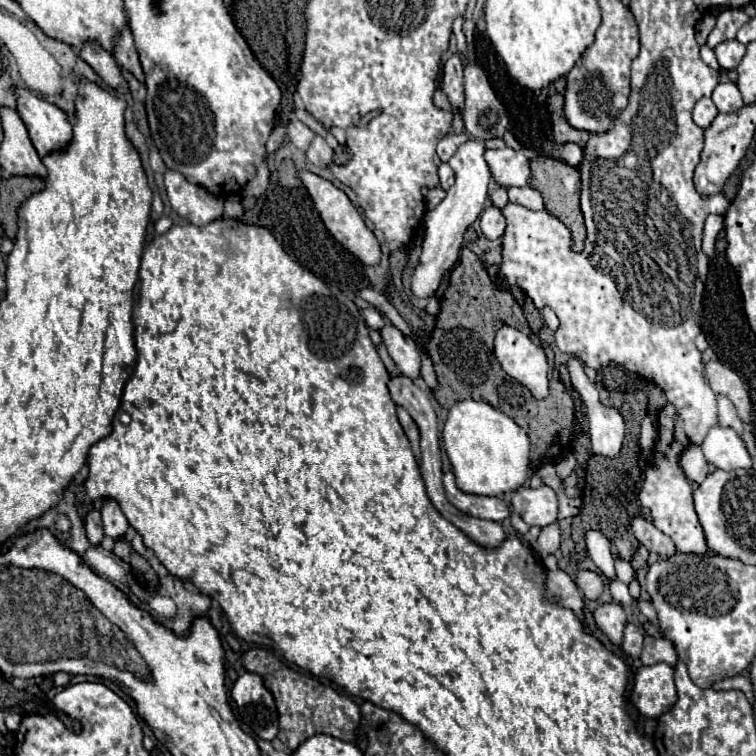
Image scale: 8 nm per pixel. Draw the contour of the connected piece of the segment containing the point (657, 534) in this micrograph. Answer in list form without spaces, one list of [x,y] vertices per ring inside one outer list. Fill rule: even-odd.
[[[633,517],[631,531],[637,537],[637,541],[641,545],[645,545],[649,551],[659,553],[661,557],[675,553],[675,545],[671,543],[671,539],[667,539],[667,535],[663,535],[651,521],[647,521],[643,517]]]

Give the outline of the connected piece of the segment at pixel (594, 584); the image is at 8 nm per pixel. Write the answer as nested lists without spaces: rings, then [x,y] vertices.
[[[579,569],[575,573],[575,585],[581,589],[581,593],[587,599],[599,599],[599,595],[605,589],[605,583],[603,583],[601,575],[595,573],[595,571],[589,571],[589,569]]]

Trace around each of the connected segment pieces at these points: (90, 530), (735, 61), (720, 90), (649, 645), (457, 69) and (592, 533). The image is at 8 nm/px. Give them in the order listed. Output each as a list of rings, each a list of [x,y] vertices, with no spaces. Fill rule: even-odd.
[[[91,509],[85,517],[85,529],[87,529],[87,539],[91,545],[99,545],[103,539],[103,527],[101,527],[101,515],[97,509]]]
[[[737,39],[723,41],[715,47],[715,55],[717,55],[721,69],[735,69],[745,55],[745,45],[739,43]]]
[[[721,81],[713,95],[711,95],[715,107],[723,113],[727,111],[737,111],[739,107],[743,107],[743,99],[741,99],[741,91],[737,89],[737,85],[733,81]]]
[[[645,637],[645,645],[643,645],[643,653],[641,653],[641,663],[643,665],[655,665],[655,663],[667,663],[671,667],[677,665],[677,651],[673,647],[673,643],[665,637]]]
[[[451,55],[445,65],[443,65],[443,79],[441,79],[441,89],[447,93],[453,109],[463,107],[463,65],[459,55]]]
[[[589,529],[585,536],[586,547],[588,553],[593,555],[595,565],[601,569],[603,575],[607,575],[607,579],[615,579],[615,569],[613,569],[613,555],[611,555],[611,543],[609,539],[597,531],[597,529]]]

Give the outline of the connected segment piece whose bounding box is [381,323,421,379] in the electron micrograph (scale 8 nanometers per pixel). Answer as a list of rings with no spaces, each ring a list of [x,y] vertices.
[[[385,325],[381,329],[381,337],[383,343],[391,355],[391,359],[395,361],[397,369],[407,375],[409,379],[415,379],[421,375],[421,353],[415,345],[415,341],[411,337],[405,337],[397,327],[393,325]]]

